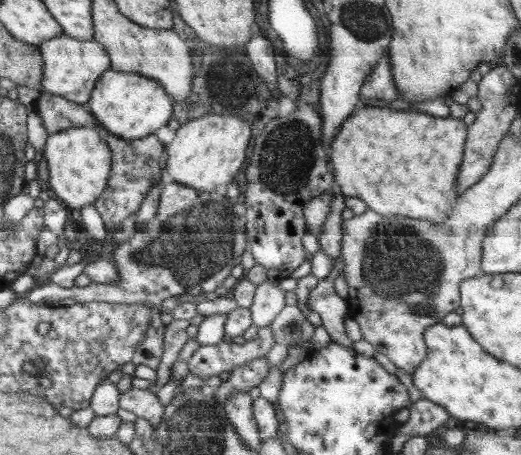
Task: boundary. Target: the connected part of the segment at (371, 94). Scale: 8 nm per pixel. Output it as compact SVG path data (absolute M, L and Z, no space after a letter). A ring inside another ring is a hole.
M389 54L383 56L383 59L375 64L374 71L367 76L366 83L363 84L362 94L366 98L385 99L385 101L401 99L401 92L397 90L397 86L393 82Z

